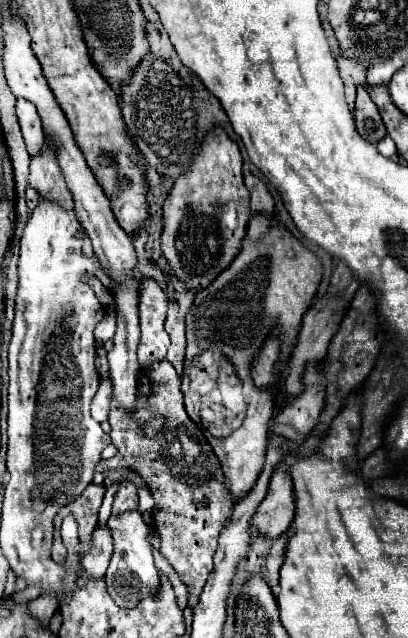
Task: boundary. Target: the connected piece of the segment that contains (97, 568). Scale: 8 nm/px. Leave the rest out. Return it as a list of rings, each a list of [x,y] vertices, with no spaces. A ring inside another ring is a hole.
[[[107,527],[103,529],[95,529],[91,543],[89,543],[89,551],[81,557],[81,567],[83,571],[91,577],[91,579],[103,579],[109,559],[113,553],[113,539]]]

